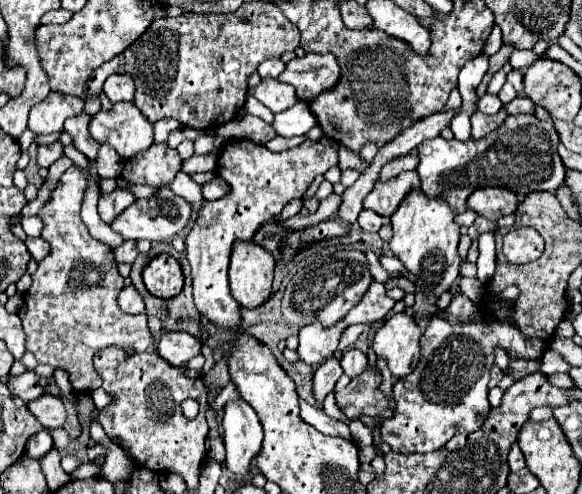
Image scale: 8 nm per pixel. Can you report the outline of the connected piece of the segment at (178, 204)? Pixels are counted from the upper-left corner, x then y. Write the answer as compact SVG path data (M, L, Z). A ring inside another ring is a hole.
M162 187L158 197L138 199L128 209L124 209L110 223L110 227L118 231L124 239L172 241L172 237L184 229L186 217L190 217L190 205L182 197L174 195L170 187ZM162 203L172 203L178 209L178 215L174 219L162 215Z

